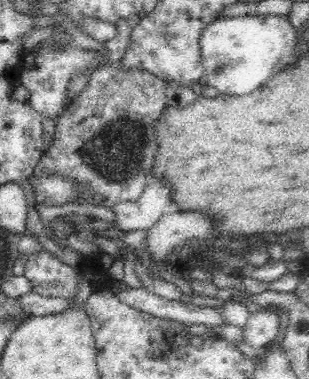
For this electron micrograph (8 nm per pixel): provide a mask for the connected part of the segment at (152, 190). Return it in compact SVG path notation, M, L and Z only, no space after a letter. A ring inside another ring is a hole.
M153 179L151 183L145 185L145 191L141 193L141 197L135 201L116 203L111 209L114 214L112 226L117 226L117 229L124 229L128 232L137 231L137 229L149 229L157 223L157 219L165 213L165 207L171 205L171 189L167 183Z

